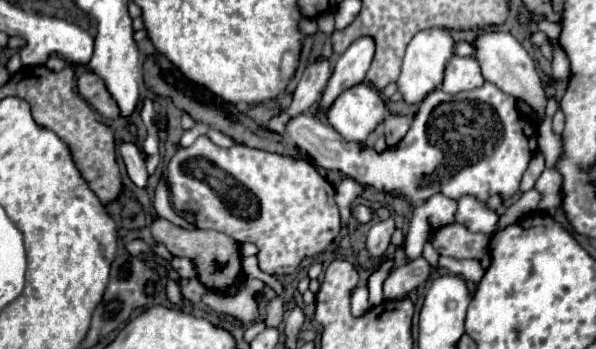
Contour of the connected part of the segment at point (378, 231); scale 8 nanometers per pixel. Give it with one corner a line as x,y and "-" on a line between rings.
390,217
390,219
386,219
386,221
380,221
380,223
376,223
376,225
370,229
366,247
368,247
368,251
370,251
374,257
382,257
382,255
386,253
394,229
396,229
394,217

